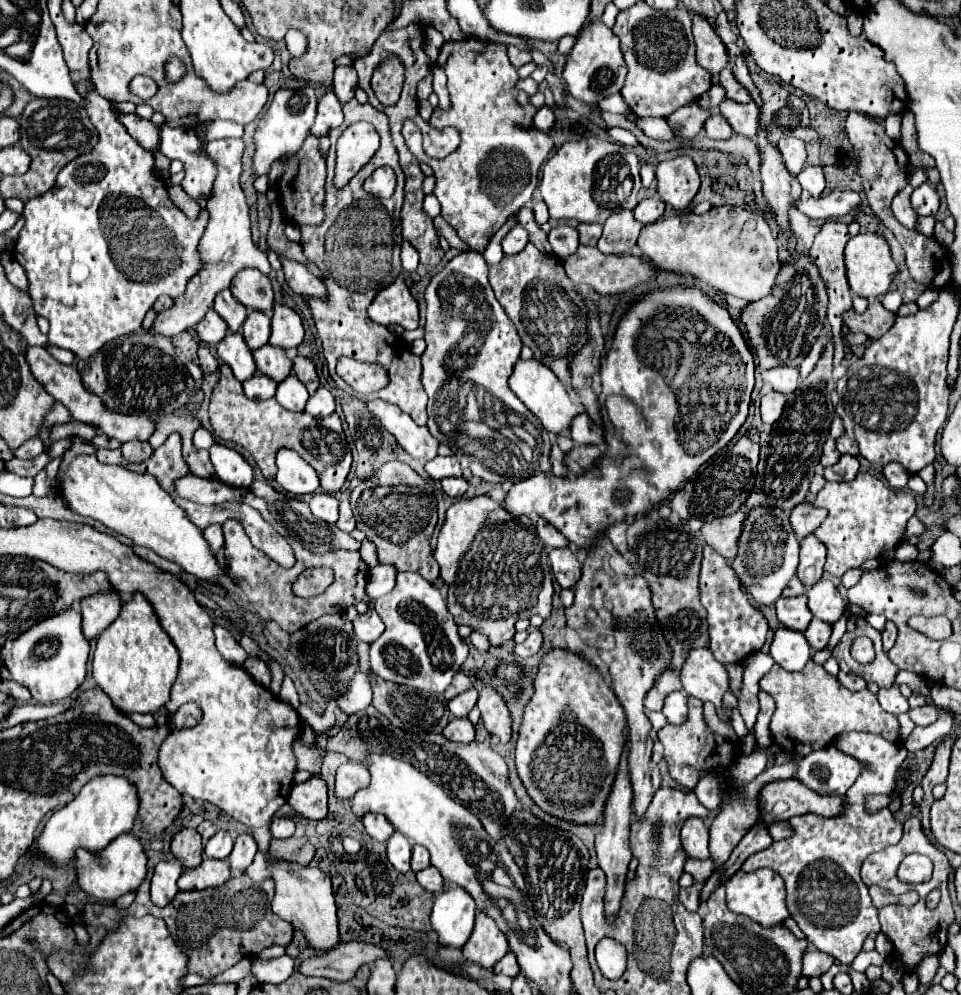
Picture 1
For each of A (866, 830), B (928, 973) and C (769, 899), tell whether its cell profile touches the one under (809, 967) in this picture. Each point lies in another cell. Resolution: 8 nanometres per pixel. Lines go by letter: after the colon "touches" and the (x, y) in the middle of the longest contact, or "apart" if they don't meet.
A: touches (822, 952)
B: apart
C: apart

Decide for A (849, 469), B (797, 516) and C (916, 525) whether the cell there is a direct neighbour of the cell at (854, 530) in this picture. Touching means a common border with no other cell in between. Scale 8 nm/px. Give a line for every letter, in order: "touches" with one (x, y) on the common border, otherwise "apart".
A: touches (845, 481)
B: touches (825, 511)
C: touches (905, 526)

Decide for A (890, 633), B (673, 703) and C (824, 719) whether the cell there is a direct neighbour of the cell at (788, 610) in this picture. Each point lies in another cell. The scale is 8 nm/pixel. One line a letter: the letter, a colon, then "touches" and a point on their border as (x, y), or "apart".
A: apart
B: apart
C: apart

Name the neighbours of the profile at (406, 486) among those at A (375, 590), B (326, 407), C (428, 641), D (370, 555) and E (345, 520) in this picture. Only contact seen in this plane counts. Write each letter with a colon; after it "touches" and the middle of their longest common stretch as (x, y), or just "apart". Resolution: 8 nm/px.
A: touches (390, 564)
B: apart
C: touches (418, 574)
D: touches (376, 549)
E: touches (353, 513)

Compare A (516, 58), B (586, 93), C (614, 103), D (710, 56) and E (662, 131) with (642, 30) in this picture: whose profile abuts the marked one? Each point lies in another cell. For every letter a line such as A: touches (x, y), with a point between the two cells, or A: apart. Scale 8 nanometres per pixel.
A: apart
B: touches (622, 56)
C: touches (625, 101)
D: touches (695, 49)
E: touches (652, 116)

